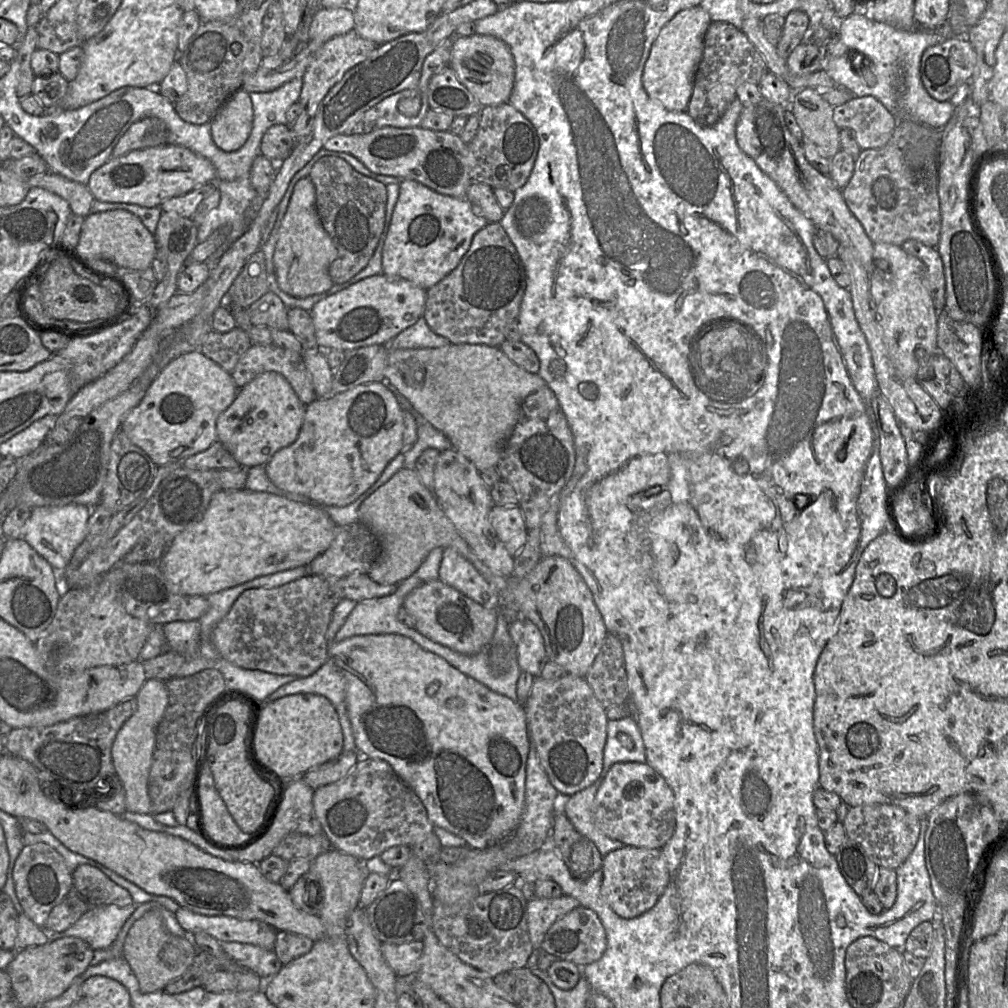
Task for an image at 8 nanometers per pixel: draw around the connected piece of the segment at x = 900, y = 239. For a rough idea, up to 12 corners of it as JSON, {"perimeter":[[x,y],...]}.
{"perimeter":[[890,140],[863,149],[844,200],[873,243],[936,247],[937,176]]}

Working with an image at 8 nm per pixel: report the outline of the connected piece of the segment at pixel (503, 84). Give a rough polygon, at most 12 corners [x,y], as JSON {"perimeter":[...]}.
{"perimeter":[[456,36],[450,66],[482,107],[509,101],[502,40]]}

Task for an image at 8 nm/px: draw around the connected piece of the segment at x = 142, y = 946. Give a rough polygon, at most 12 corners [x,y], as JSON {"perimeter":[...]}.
{"perimeter":[[157,910],[134,922],[123,958],[142,993],[183,976],[197,951]]}

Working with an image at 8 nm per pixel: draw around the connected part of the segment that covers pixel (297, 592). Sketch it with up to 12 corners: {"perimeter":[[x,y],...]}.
{"perimeter":[[368,573],[244,591],[216,625],[218,656],[307,677],[332,612],[394,593]]}

